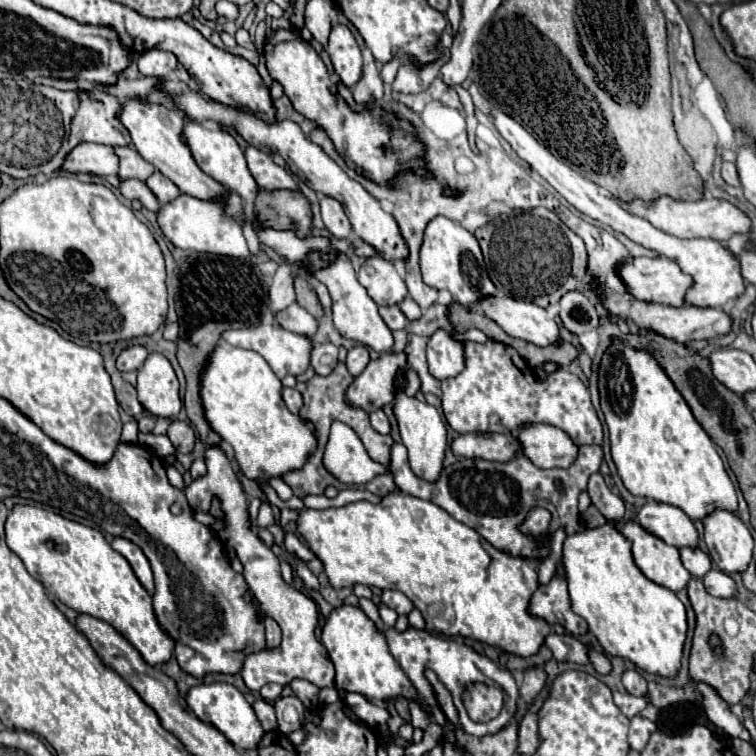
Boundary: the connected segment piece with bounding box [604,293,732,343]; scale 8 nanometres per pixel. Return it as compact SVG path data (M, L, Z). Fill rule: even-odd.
M614 293L604 299L604 307L618 317L630 317L640 329L652 329L668 339L674 339L678 343L690 343L690 341L710 341L720 339L732 331L732 319L722 309L712 307L668 307L668 305L648 305L642 301L628 301L620 293Z

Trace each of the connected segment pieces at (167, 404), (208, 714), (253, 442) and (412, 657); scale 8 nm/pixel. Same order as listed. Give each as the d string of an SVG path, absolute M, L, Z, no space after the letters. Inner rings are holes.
M152 353L138 369L138 399L146 411L156 417L176 417L182 401L178 395L178 379L170 361L162 353Z
M228 683L196 685L188 691L186 703L200 721L216 727L230 743L234 743L240 749L256 749L258 741L264 735L264 729L262 729L256 713L252 711L250 703L244 699L244 695L234 685L228 685Z
M226 341L218 343L202 375L202 401L206 419L212 429L230 443L240 471L250 481L266 483L270 477L298 471L318 445L314 427L286 407L280 379L254 351L232 347Z
M408 627L406 631L388 629L388 631L386 631L386 641L388 641L388 647L390 647L392 657L400 663L402 671L406 671L408 679L414 683L414 687L416 687L416 691L418 691L418 695L420 695L420 699L422 699L422 705L438 707L438 703L436 703L434 699L432 699L432 703L430 703L432 687L430 687L430 683L424 679L424 669L432 669L432 671L438 675L438 679L444 683L444 687L450 691L450 695L452 695L452 699L454 699L454 705L456 705L456 709L458 709L458 721L460 721L460 725L462 725L462 729L464 729L466 733L470 733L470 735L474 735L474 737L484 737L484 735L498 733L500 729L506 727L506 723L510 723L508 711L504 711L504 713L506 713L506 715L504 715L506 719L500 719L500 717L498 717L498 719L492 719L492 721L486 721L486 723L476 723L476 721L468 719L466 709L464 709L464 705L462 705L462 701L460 701L462 689L466 687L468 681L490 681L490 679L476 667L474 657L476 657L478 653L476 653L472 647L468 647L468 645L458 645L458 643L451 638L450 641L448 641L448 639L442 639L442 637L432 635L432 633L428 633L428 631L414 629L414 627Z

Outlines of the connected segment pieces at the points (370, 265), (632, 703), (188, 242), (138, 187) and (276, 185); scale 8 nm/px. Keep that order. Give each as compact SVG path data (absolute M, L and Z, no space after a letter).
M378 255L364 261L358 271L358 281L378 305L400 305L408 295L406 285L394 265Z
M614 693L614 703L618 705L618 709L626 715L626 717L634 717L638 715L646 705L648 705L648 697L642 695L642 697L634 697L630 693Z
M180 195L176 201L164 205L158 211L158 223L162 233L176 245L190 251L228 255L238 259L248 258L246 239L242 235L242 225L232 217L226 217L220 203L216 201L198 201L190 195Z
M128 179L128 181L122 181L120 185L120 191L126 199L138 199L148 211L158 211L160 209L160 201L158 197L150 191L150 187L138 179Z
M248 147L246 149L246 161L248 161L248 169L254 175L256 183L266 189L266 191L278 191L278 189L288 189L288 191L298 191L298 183L294 181L292 173L286 171L284 167L274 165L274 161L270 159L268 153L256 149L256 147Z

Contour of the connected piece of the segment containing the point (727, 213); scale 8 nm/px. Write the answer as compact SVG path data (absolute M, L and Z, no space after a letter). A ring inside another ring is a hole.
M660 197L654 203L644 203L644 201L632 201L632 203L620 203L624 209L646 217L656 229L670 233L674 237L682 237L682 239L698 239L698 237L706 237L706 239L716 239L720 243L726 243L732 235L736 233L750 233L752 231L752 221L750 217L738 209L736 205L732 205L730 201L724 199L700 199L694 203L686 203L686 201L674 201L672 197Z

